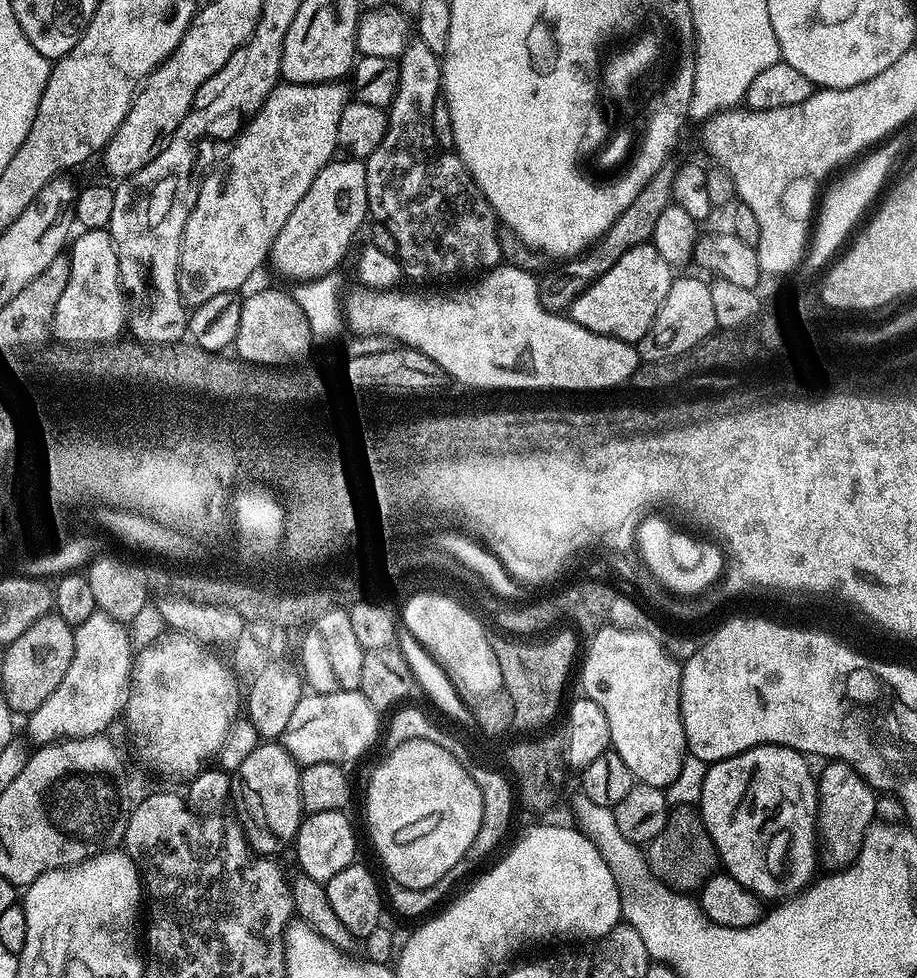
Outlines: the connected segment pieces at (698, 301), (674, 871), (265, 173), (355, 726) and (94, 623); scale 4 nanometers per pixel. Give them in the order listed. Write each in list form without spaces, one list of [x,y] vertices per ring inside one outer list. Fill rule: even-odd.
[[[699,275],[696,276],[684,276],[681,280],[679,277],[675,281],[674,290],[668,292],[666,298],[662,298],[662,306],[658,306],[658,314],[650,330],[646,330],[644,337],[638,341],[638,351],[643,363],[662,363],[686,357],[717,331],[712,289],[699,280]]]
[[[673,807],[666,818],[666,826],[662,826],[662,834],[651,840],[646,846],[646,868],[655,879],[659,880],[674,892],[695,893],[703,888],[705,882],[717,871],[718,857],[716,847],[706,830],[704,820],[695,807]]]
[[[340,82],[277,84],[264,105],[249,119],[252,121],[245,126],[220,168],[213,167],[200,183],[198,202],[194,202],[194,210],[190,210],[190,218],[186,218],[180,247],[178,282],[185,305],[195,306],[218,294],[240,292],[243,284],[263,266],[264,260],[266,264],[272,254],[274,238],[278,238],[282,226],[286,226],[286,218],[290,218],[294,206],[302,202],[306,190],[310,190],[310,182],[318,178],[318,170],[337,155],[338,118],[348,103],[349,89]]]
[[[359,690],[322,694],[312,692],[301,695],[294,714],[290,714],[290,723],[282,737],[284,748],[296,759],[297,764],[331,764],[351,765],[351,760],[364,756],[372,748],[372,743],[382,732],[382,716]]]
[[[95,611],[93,616],[74,628],[74,658],[70,662],[70,670],[66,670],[66,678],[58,682],[58,690],[38,706],[27,717],[27,739],[33,745],[53,744],[56,740],[73,740],[79,736],[98,736],[107,733],[108,727],[116,720],[116,715],[123,713],[128,706],[128,693],[132,686],[132,666],[134,663],[134,647],[123,623],[107,612]]]

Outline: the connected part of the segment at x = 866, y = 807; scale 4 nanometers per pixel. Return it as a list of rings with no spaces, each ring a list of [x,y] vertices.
[[[828,760],[824,769],[818,772],[820,810],[818,813],[818,836],[832,851],[837,865],[844,866],[855,860],[864,844],[864,835],[876,820],[876,789],[870,787],[844,760]]]

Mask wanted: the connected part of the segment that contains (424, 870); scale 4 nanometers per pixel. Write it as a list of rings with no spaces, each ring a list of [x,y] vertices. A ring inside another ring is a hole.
[[[430,741],[406,742],[389,751],[386,756],[388,757],[372,772],[372,800],[368,800],[364,804],[364,812],[368,815],[368,836],[372,839],[372,844],[376,847],[376,852],[380,855],[380,860],[384,863],[384,868],[389,872],[388,876],[393,881],[410,888],[434,886],[435,883],[450,874],[447,872],[455,873],[460,867],[460,859],[466,854],[466,850],[470,850],[470,842],[474,842],[474,838],[478,834],[478,826],[482,826],[482,790],[478,790],[478,782],[474,782],[474,778],[470,778],[470,774],[463,764],[458,762],[458,758],[454,758],[454,754],[450,754],[449,751]]]

